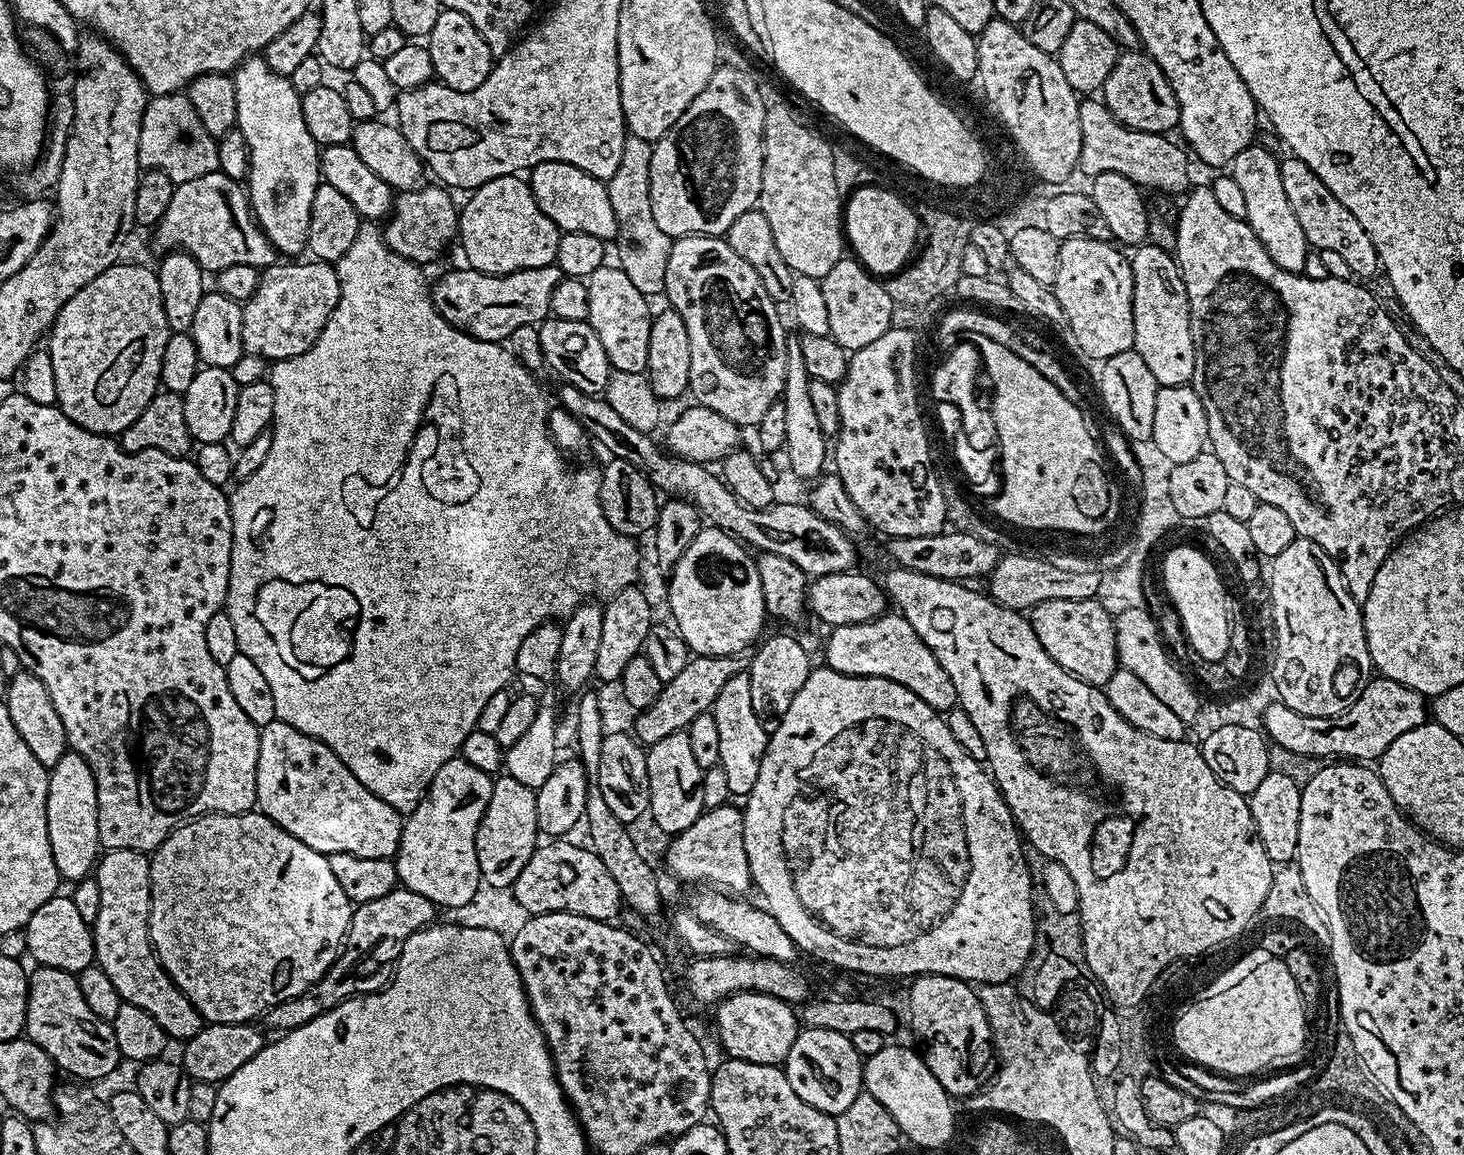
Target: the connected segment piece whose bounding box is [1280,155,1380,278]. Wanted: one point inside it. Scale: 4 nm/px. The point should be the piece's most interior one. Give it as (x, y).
(1327, 224)

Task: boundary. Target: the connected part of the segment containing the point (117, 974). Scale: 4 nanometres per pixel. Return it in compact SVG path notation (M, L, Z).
M114 848L99 857L94 868L94 879L102 898L98 916L90 925L96 951L95 963L100 965L114 982L121 1001L125 1004L142 1006L158 1026L173 1041L187 1042L204 1027L205 1021L198 1010L177 988L160 964L152 949L148 933L148 915L152 905L150 886L150 860L145 853Z

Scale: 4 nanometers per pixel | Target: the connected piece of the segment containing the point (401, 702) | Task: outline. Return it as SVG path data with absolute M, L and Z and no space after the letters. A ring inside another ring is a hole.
M372 222L361 223L350 250L346 250L346 254L342 254L342 258L335 261L335 265L340 287L340 304L334 306L334 314L330 314L322 334L318 334L318 342L314 342L314 346L310 346L310 350L306 350L306 354L277 360L270 368L270 383L274 390L274 406L276 407L274 423L270 428L273 438L273 442L270 443L270 452L266 454L266 460L258 470L254 471L254 474L250 474L248 478L235 485L236 493L233 491L230 496L232 561L230 562L226 611L230 622L234 622L234 634L238 634L240 652L246 654L246 658L250 658L250 662L254 662L254 666L258 666L258 670L262 670L266 683L270 685L270 694L274 694L276 719L302 730L302 734L312 736L315 740L321 740L326 746L330 746L330 750L334 750L334 754L338 754L338 758L350 769L354 778L358 778L358 782L362 782L362 786L366 786L366 790L370 790L378 798L382 798L382 802L394 806L396 812L407 814L416 809L416 805L420 803L420 797L427 792L428 784L434 778L434 774L438 774L438 770L442 770L445 762L453 759L459 753L462 742L466 742L469 734L476 731L478 714L482 714L482 706L486 706L486 701L493 694L503 692L509 687L508 679L517 671L515 658L518 655L518 648L522 645L522 640L540 624L546 624L553 618L558 618L554 616L560 616L559 618L571 616L572 611L582 602L582 598L591 597L588 596L591 592L597 592L598 595L604 596L603 598L611 598L623 588L633 587L637 583L636 575L640 572L640 552L636 549L637 541L633 537L618 534L618 530L614 530L610 526L610 522L606 522L600 505L599 471L594 467L593 469L576 468L571 472L564 465L566 456L557 448L548 432L547 418L550 404L540 397L540 388L538 385L532 384L531 374L504 349L503 343L495 340L477 341L470 334L460 333L454 325L446 322L446 318L442 318L438 314L438 310L434 310L429 281L420 280L425 272L421 265L402 258L402 254L394 254L394 250L390 250L390 246L384 241L381 229ZM575 572L576 584L568 584L568 579Z

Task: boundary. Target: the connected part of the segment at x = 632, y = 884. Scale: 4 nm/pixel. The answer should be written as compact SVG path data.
M583 691L578 697L578 706L574 711L576 719L576 750L584 772L587 774L587 800L584 807L584 824L588 826L590 836L590 847L598 854L609 871L615 884L620 890L620 897L623 903L628 905L644 919L652 922L659 918L662 912L662 896L658 878L653 868L648 864L643 854L638 850L629 830L620 819L616 818L610 806L606 805L606 800L602 796L601 788L597 784L597 774L599 765L599 755L601 754L602 742L605 738L600 708L598 706L597 691Z

